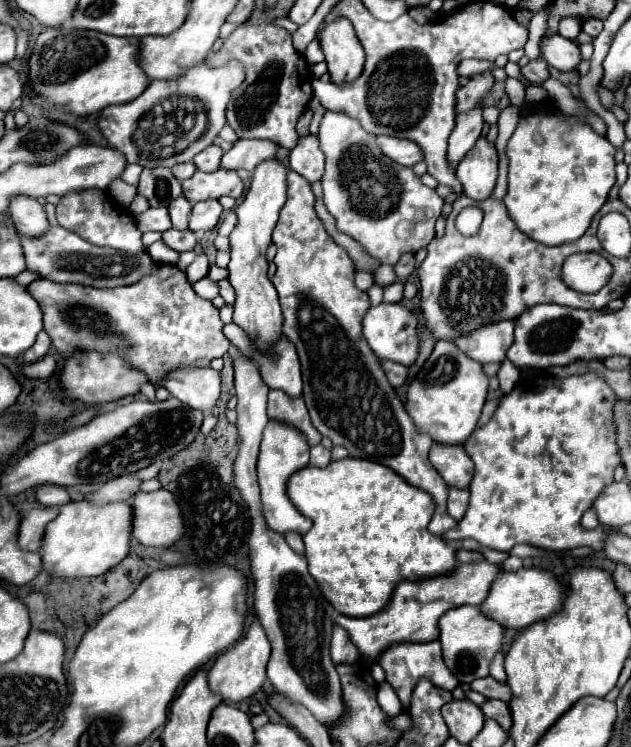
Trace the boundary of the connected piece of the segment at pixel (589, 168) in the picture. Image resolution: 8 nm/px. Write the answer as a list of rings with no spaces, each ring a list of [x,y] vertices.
[[[537,104],[527,118],[519,120],[507,144],[509,186],[505,206],[509,218],[523,234],[545,246],[579,240],[615,184],[613,154],[615,146],[591,126],[583,126],[575,118],[563,122],[547,104]]]

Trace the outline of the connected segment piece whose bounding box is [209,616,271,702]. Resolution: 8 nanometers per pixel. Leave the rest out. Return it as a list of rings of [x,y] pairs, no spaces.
[[[257,616],[253,618],[251,626],[247,628],[247,632],[243,634],[243,638],[233,644],[227,652],[223,652],[213,668],[209,670],[209,686],[213,692],[217,692],[219,696],[223,696],[223,700],[227,702],[241,702],[245,698],[251,698],[261,686],[263,682],[267,680],[267,674],[265,674],[265,668],[267,668],[267,660],[271,656],[271,644],[269,644],[269,638],[263,630],[263,626],[259,624]]]

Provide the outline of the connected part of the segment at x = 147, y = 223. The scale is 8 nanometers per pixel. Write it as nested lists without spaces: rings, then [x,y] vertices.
[[[149,208],[145,212],[141,212],[139,216],[135,216],[135,222],[139,226],[141,232],[149,232],[149,230],[157,230],[157,232],[165,232],[171,228],[171,220],[167,214],[167,208]]]

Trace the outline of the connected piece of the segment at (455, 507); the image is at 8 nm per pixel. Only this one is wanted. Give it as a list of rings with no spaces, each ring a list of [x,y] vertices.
[[[449,488],[447,512],[449,512],[455,520],[461,520],[461,518],[465,516],[467,504],[469,504],[469,490],[455,490],[455,488]]]

